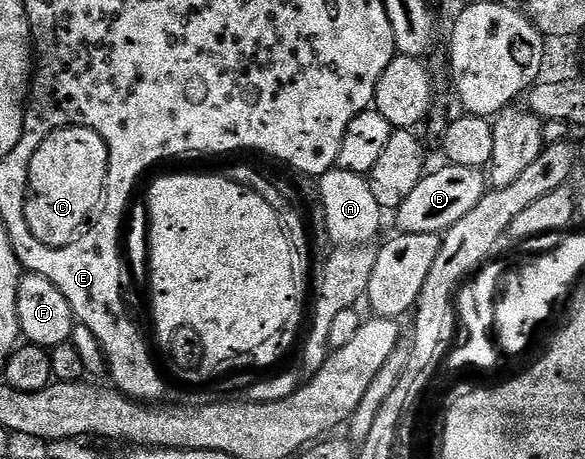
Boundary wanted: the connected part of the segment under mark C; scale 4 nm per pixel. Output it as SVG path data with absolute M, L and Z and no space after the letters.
M82 125L58 130L39 145L28 169L29 223L38 239L61 245L69 235L82 230L104 198L108 151L104 139Z

